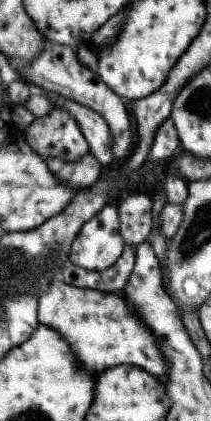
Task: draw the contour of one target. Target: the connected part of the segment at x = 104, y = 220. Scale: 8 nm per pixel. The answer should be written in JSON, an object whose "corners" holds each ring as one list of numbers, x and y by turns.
{"corners":[[106,204,102,211,83,225,83,231,73,244,70,261,94,271,111,268,126,247,120,230,119,206]]}

